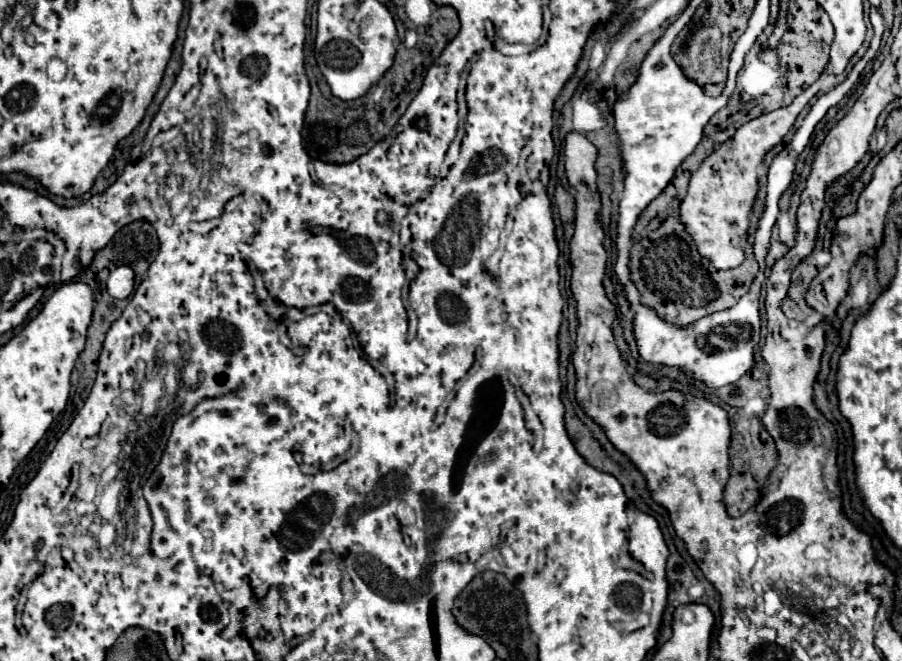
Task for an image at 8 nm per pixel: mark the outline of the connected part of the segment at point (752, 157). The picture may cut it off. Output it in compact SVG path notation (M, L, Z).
M814 85L808 87L802 95L798 95L788 107L770 111L758 119L748 121L746 125L742 125L736 135L732 139L728 139L718 151L714 151L702 165L700 169L692 175L690 179L690 187L686 193L684 203L680 205L680 221L686 225L688 233L694 237L698 251L710 259L710 263L716 269L734 269L744 261L744 249L746 249L746 241L748 241L748 229L750 229L750 215L754 209L754 201L758 195L758 173L756 169L762 165L766 153L770 149L774 149L784 137L786 133L794 127L794 121L798 117L798 113L808 105L808 101L816 95Z

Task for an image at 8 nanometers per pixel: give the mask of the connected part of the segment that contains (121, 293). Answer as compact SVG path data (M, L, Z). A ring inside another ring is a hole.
M126 265L116 267L108 277L108 293L114 299L128 299L134 291L134 271Z

